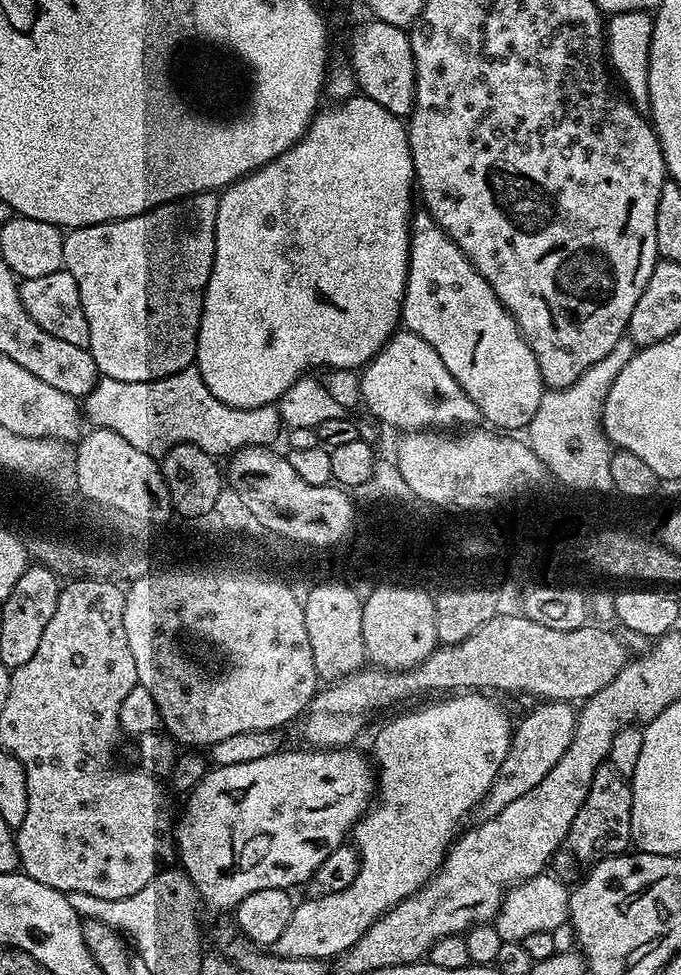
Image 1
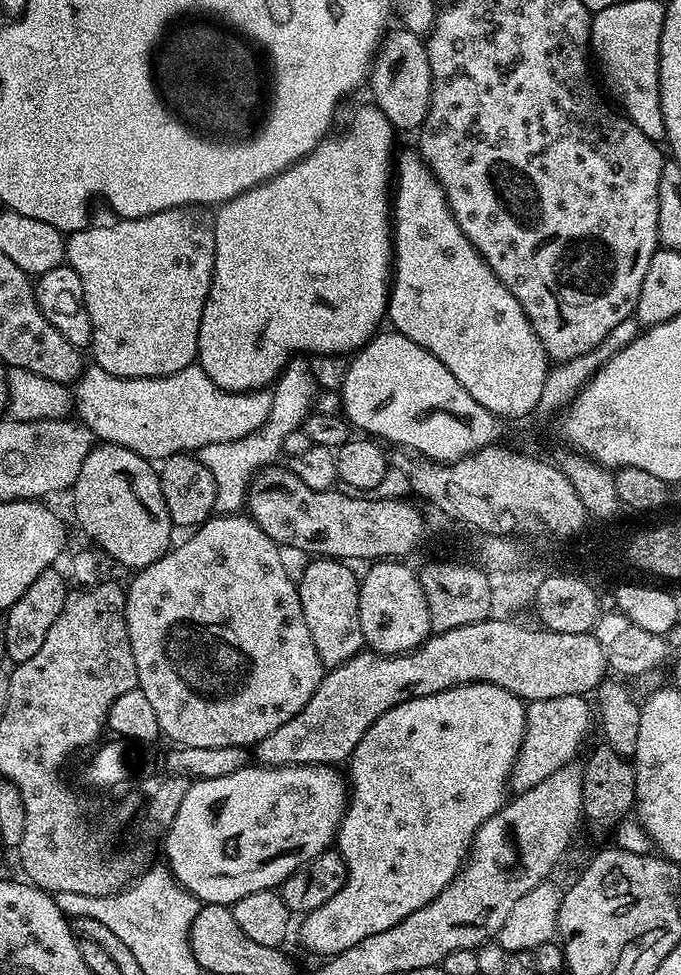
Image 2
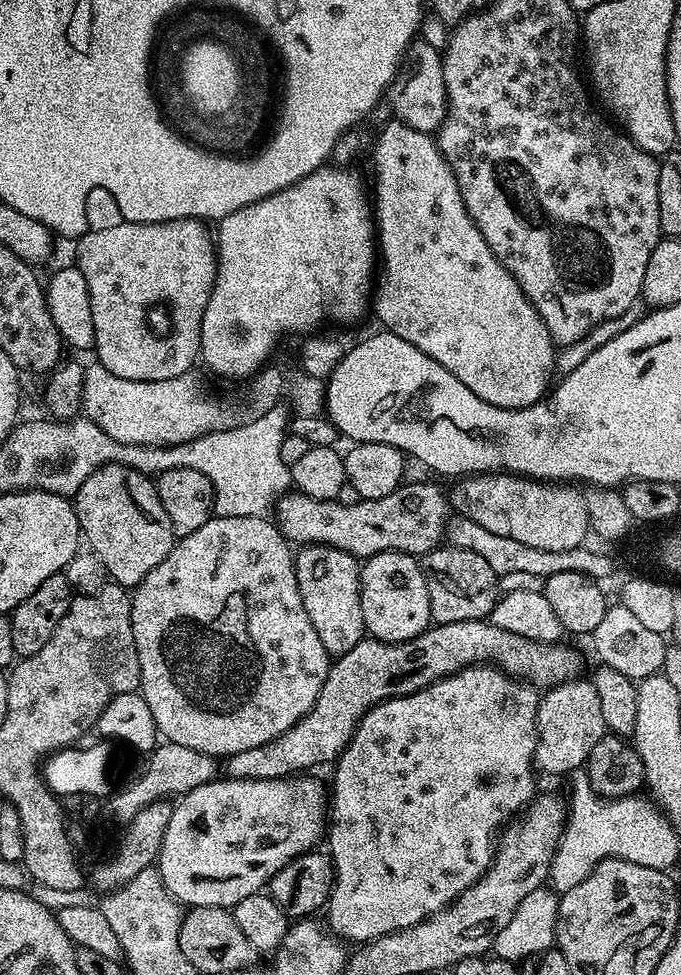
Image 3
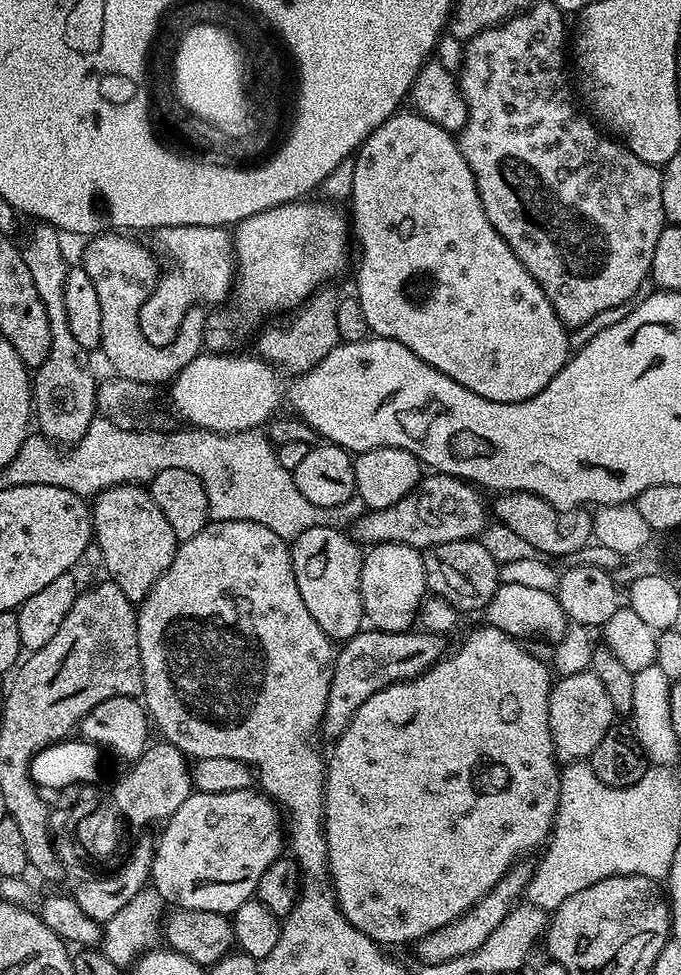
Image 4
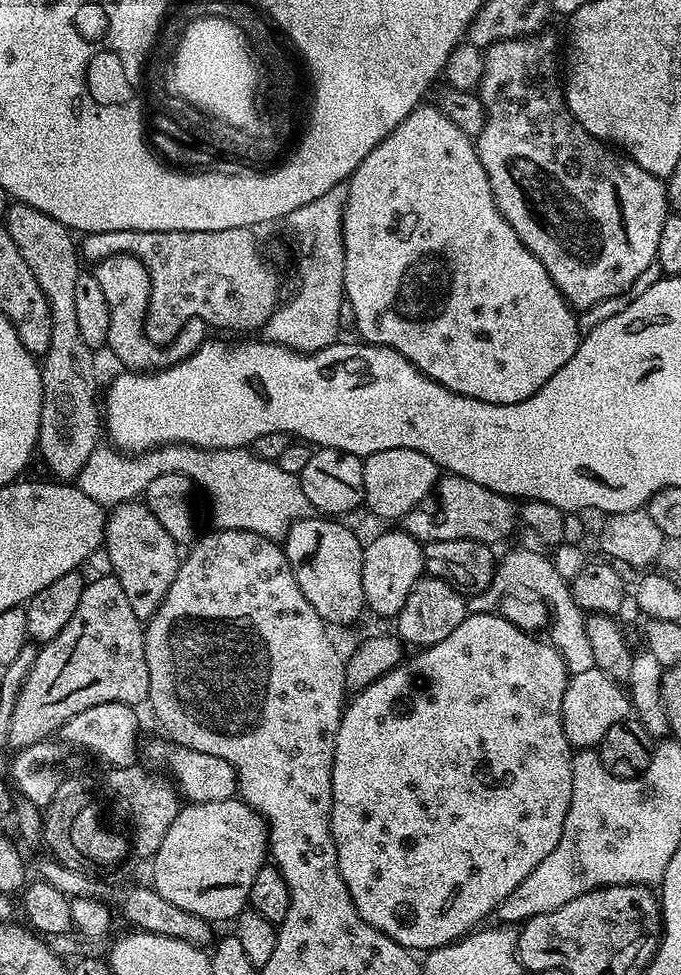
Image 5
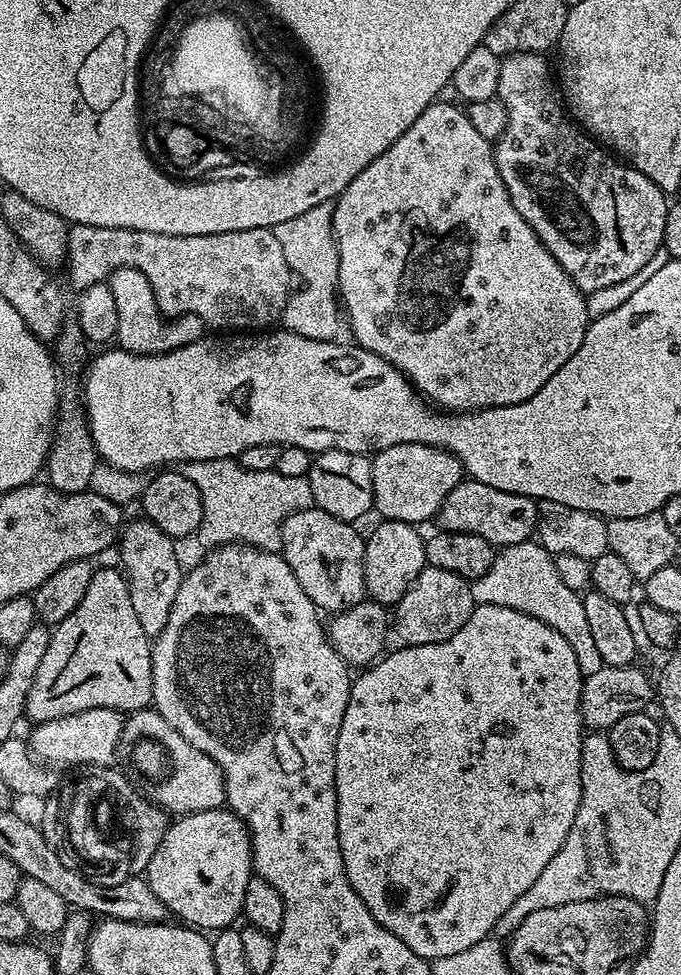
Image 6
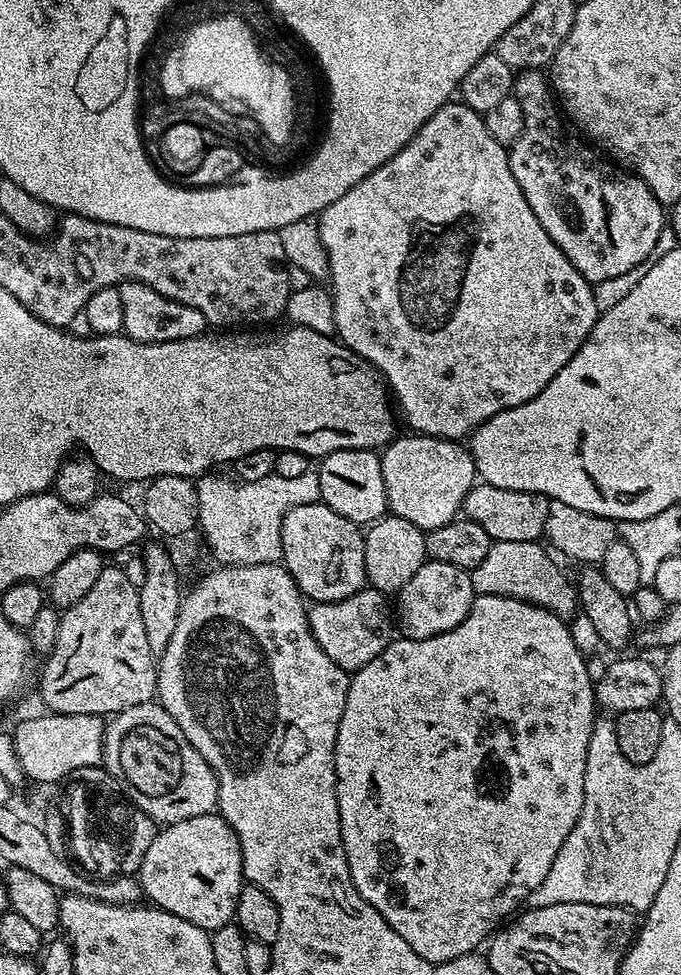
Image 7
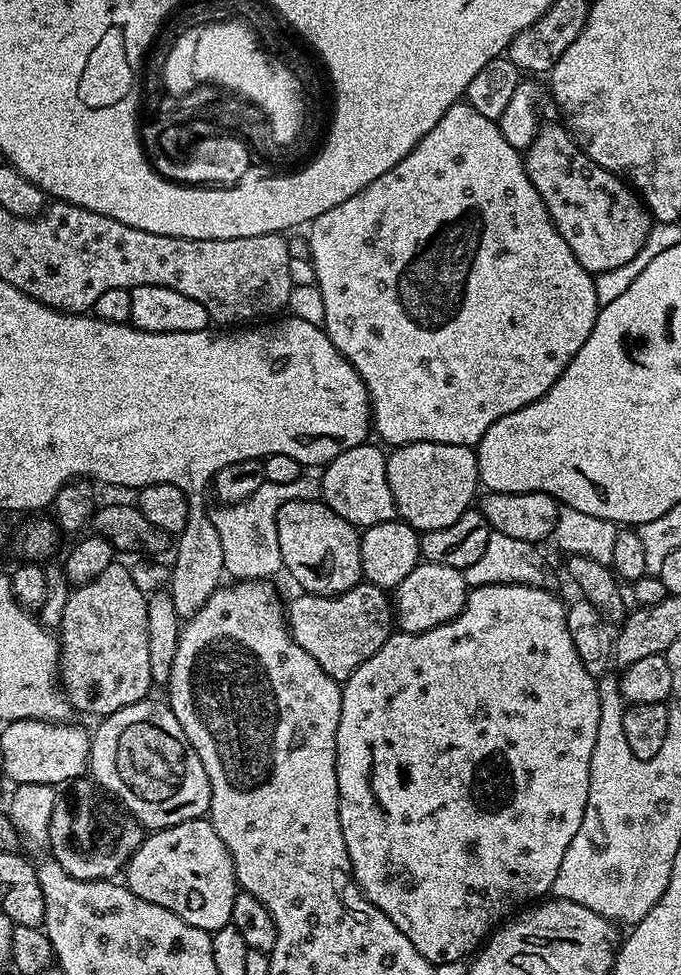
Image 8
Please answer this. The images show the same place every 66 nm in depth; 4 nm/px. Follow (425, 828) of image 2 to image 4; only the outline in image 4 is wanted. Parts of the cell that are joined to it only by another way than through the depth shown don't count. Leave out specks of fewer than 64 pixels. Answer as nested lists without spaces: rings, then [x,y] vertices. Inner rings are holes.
[[[489,626],[481,627],[474,629],[453,652],[451,649],[447,655],[436,661],[434,667],[426,669],[421,676],[415,676],[413,680],[403,680],[397,684],[391,684],[374,694],[370,694],[370,698],[366,698],[366,702],[362,702],[362,706],[358,706],[354,718],[350,718],[350,722],[346,726],[344,733],[335,737],[333,744],[336,745],[332,748],[332,757],[329,755],[326,760],[326,775],[324,777],[324,837],[326,838],[326,846],[328,847],[328,870],[336,889],[336,901],[340,907],[340,913],[348,920],[348,924],[358,930],[362,930],[362,934],[366,934],[371,940],[376,941],[381,946],[408,943],[408,945],[411,945],[413,942],[421,940],[424,936],[429,936],[434,930],[454,923],[463,912],[473,908],[484,895],[491,892],[493,886],[510,871],[513,864],[517,863],[521,858],[527,857],[524,855],[527,852],[534,851],[541,843],[540,848],[549,839],[553,829],[560,784],[560,768],[556,759],[556,751],[552,745],[552,731],[550,730],[550,722],[548,721],[548,695],[552,692],[552,685],[554,683],[553,673],[550,671],[547,663],[544,665],[534,653],[527,652],[523,648],[525,645],[519,639],[508,636],[502,630]]]

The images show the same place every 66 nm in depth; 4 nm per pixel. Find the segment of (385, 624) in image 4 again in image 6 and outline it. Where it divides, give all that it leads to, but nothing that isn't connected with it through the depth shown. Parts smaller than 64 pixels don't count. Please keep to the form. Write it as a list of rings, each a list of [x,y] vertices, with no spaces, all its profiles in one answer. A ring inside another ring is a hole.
[[[385,519],[379,523],[364,541],[364,587],[376,603],[395,606],[426,565],[425,537],[416,533],[415,524]]]

